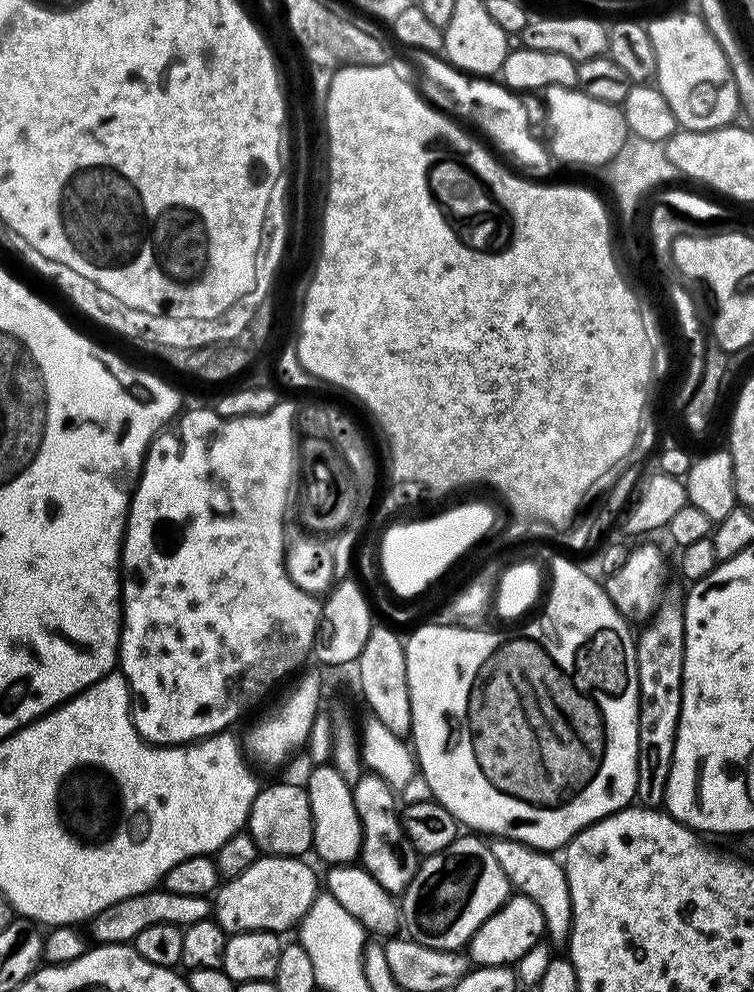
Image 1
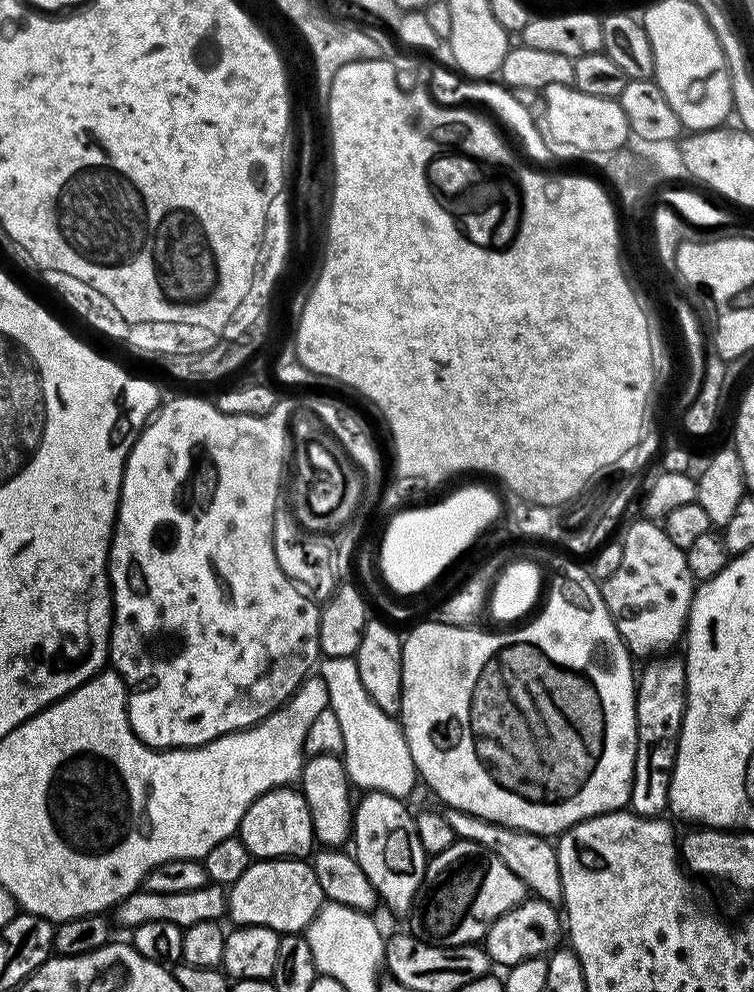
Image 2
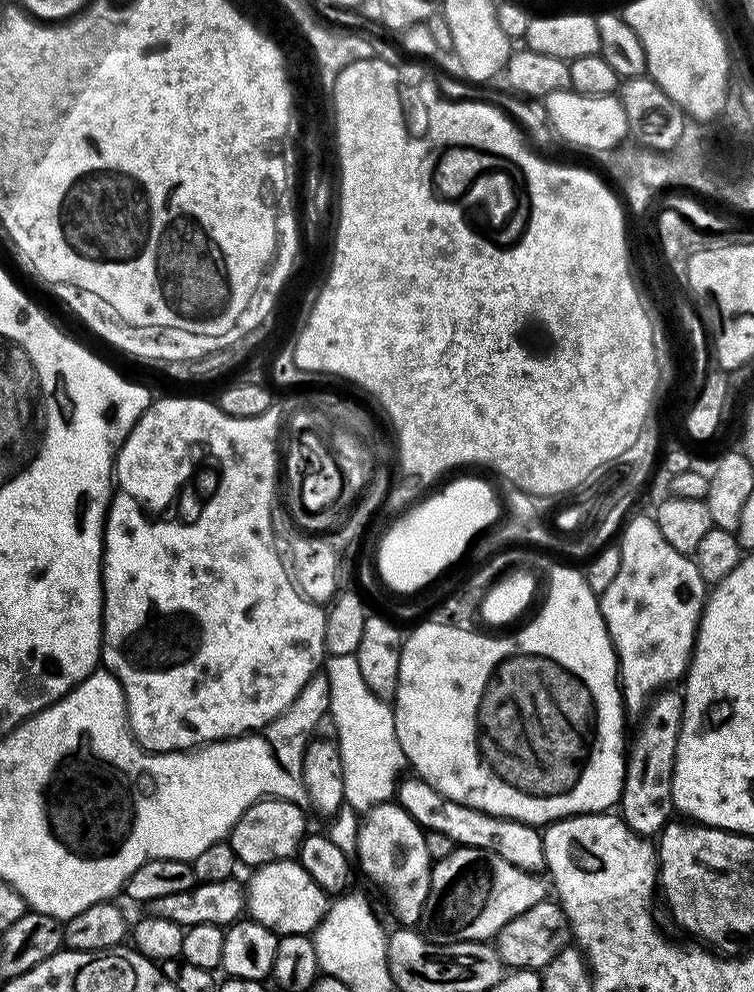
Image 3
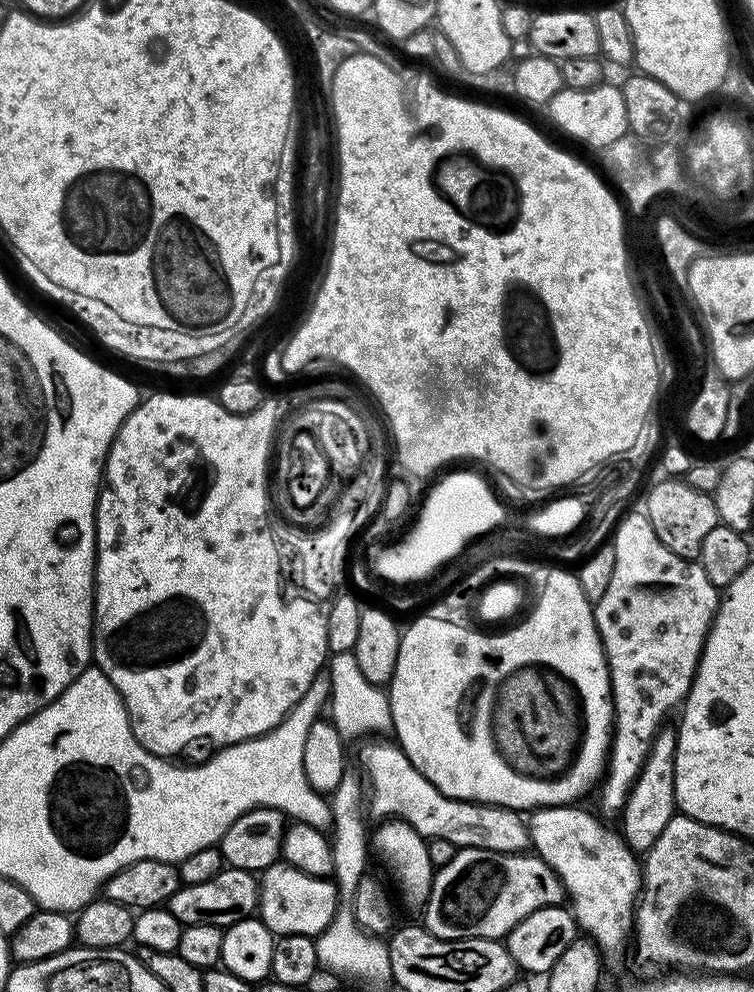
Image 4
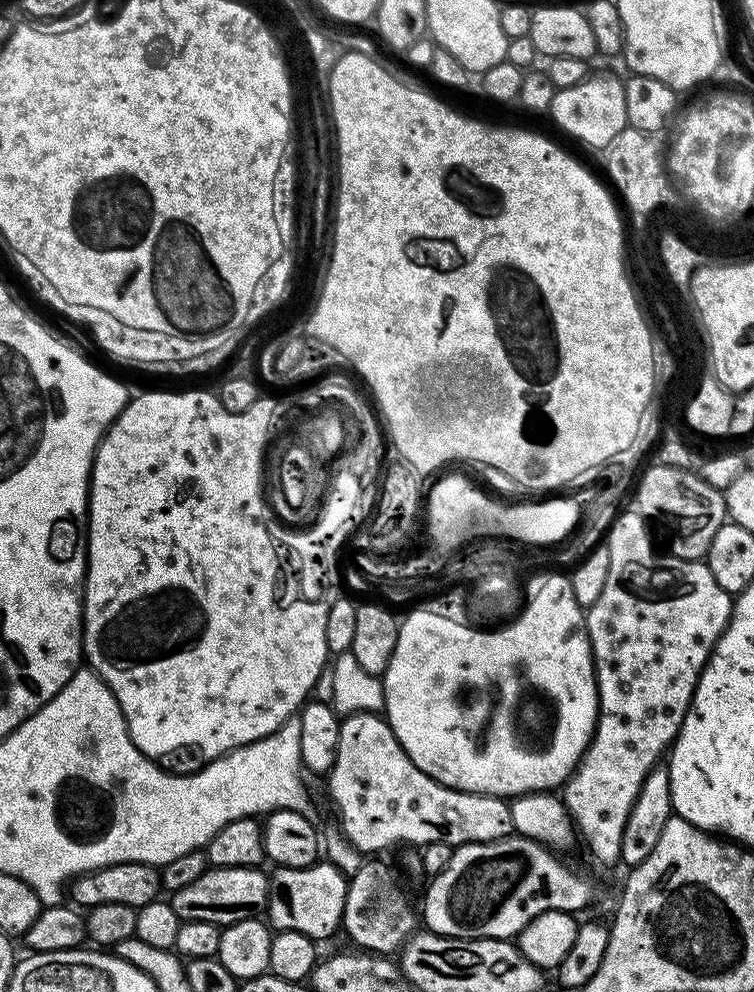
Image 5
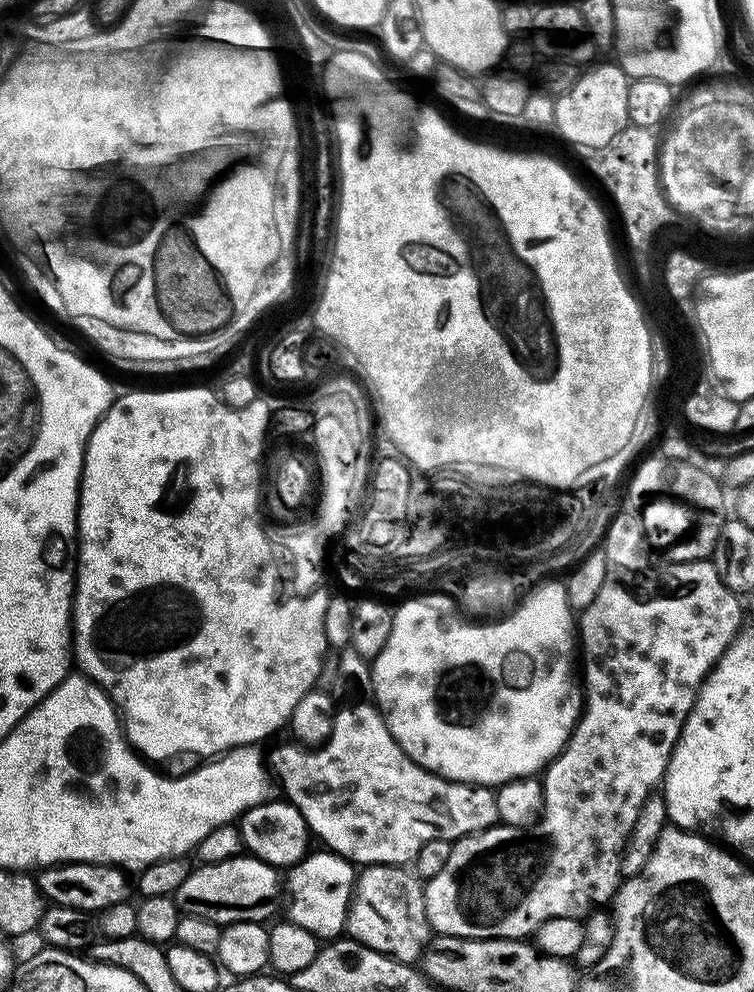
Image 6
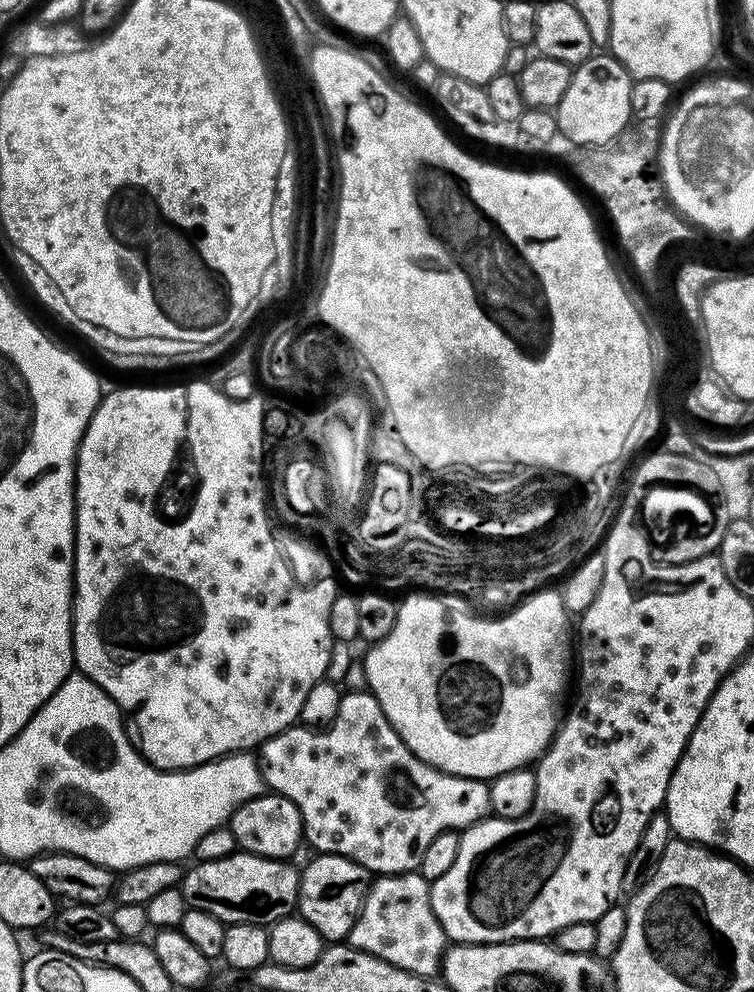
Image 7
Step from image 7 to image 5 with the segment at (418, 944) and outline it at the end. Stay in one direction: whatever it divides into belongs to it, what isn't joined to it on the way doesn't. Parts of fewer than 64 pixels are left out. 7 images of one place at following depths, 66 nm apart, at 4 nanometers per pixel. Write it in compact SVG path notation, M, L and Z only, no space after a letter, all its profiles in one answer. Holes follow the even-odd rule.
M370 858L363 861L351 875L341 923L343 931L351 936L357 947L376 954L392 954L399 951L417 929L418 916L417 913L415 916L391 868L378 860Z

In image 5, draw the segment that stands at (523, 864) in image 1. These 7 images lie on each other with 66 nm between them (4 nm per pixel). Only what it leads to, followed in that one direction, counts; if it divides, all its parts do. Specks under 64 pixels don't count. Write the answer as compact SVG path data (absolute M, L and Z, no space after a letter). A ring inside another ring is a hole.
M358 711L343 717L336 761L326 773L326 780L328 796L340 815L338 825L361 854L380 854L383 848L399 844L446 842L459 846L494 842L514 832L512 805L507 799L460 792L422 774L380 714Z

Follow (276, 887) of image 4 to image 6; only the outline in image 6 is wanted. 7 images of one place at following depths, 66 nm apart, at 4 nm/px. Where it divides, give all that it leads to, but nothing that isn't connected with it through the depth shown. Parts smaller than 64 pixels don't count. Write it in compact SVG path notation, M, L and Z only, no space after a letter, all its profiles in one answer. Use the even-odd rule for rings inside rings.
M313 851L293 864L286 872L286 912L291 923L310 930L321 941L331 942L345 931L348 908L356 890L358 868L350 860L344 860L335 852Z

